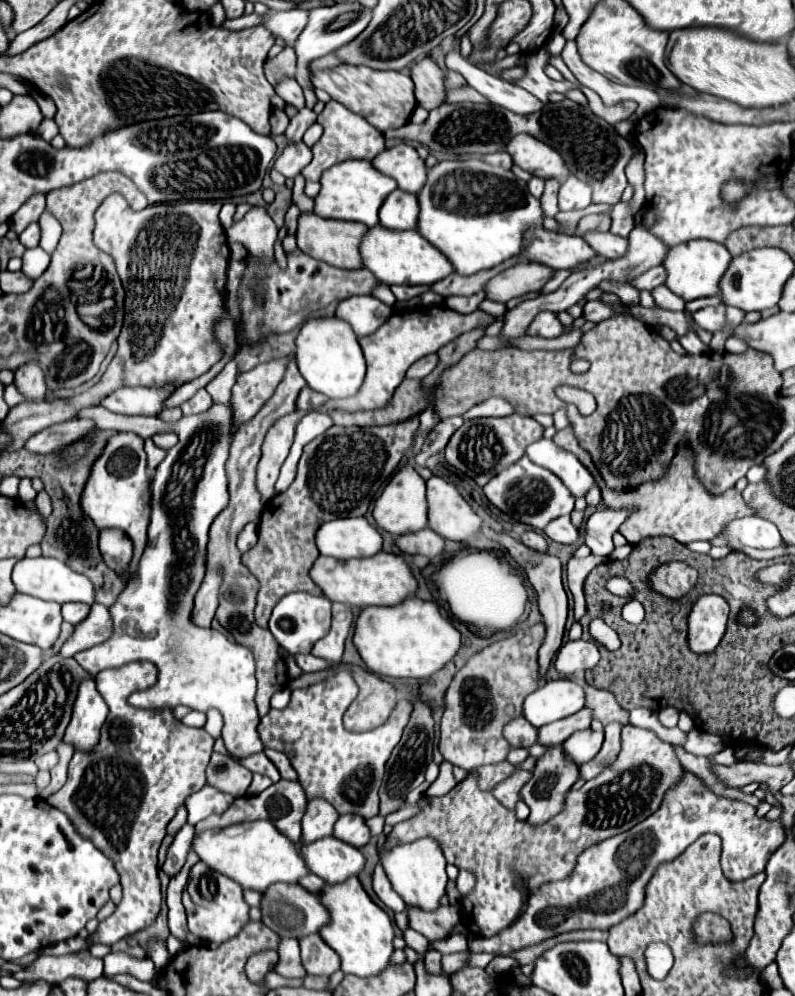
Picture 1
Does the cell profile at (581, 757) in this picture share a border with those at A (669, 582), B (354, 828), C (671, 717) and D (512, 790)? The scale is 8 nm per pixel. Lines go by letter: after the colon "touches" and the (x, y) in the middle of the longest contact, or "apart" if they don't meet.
A: apart
B: apart
C: apart
D: apart

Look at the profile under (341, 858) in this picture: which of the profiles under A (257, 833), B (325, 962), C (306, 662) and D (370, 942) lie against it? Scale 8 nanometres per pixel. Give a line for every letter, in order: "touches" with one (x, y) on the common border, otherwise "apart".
A: touches (304, 858)
B: apart
C: apart
D: touches (342, 882)

